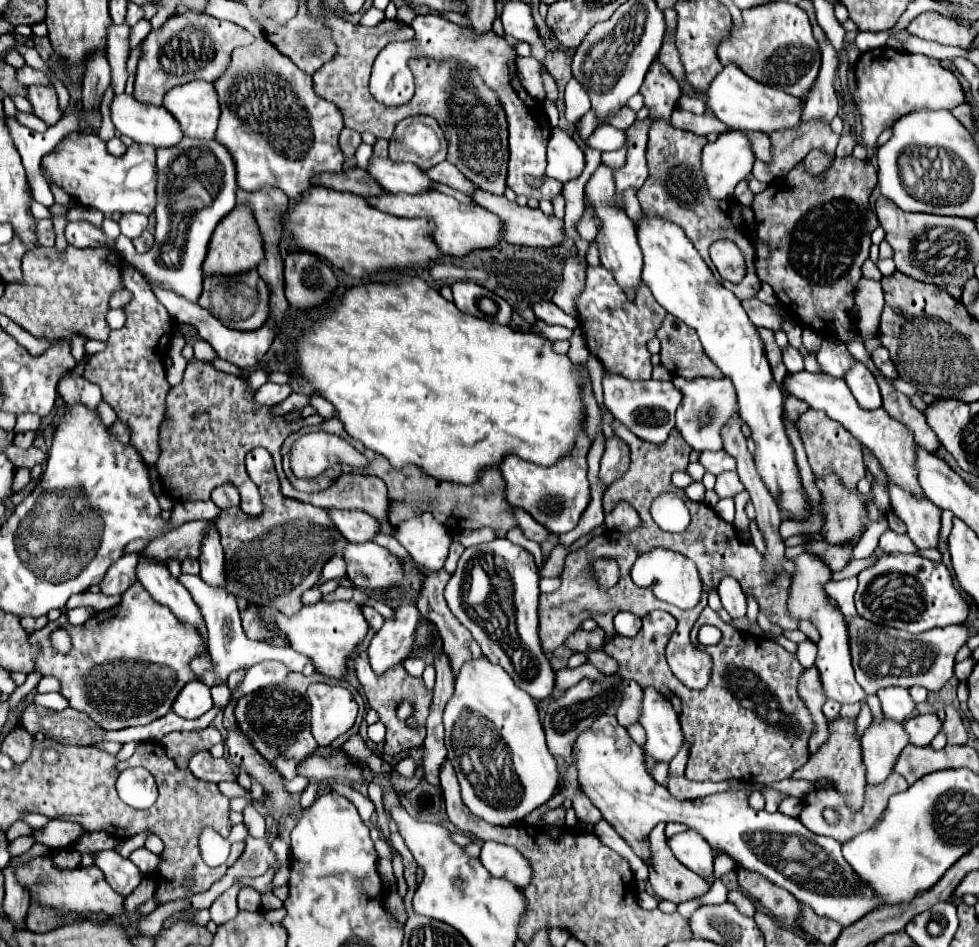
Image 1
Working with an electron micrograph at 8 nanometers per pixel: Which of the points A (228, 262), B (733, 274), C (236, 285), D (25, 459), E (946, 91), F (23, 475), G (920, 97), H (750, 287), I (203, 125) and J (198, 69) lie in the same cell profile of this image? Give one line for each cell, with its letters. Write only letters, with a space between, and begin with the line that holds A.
A
B
C
D
E G
F
H
I
J

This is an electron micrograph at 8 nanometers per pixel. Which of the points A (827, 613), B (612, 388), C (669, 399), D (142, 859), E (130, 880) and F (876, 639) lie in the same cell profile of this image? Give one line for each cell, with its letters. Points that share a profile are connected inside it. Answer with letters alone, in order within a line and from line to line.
A
B C
D
E
F

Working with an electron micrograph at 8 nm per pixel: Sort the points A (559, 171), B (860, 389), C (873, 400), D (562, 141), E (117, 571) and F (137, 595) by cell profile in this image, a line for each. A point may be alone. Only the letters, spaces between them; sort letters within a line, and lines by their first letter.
A D
B C
E
F

